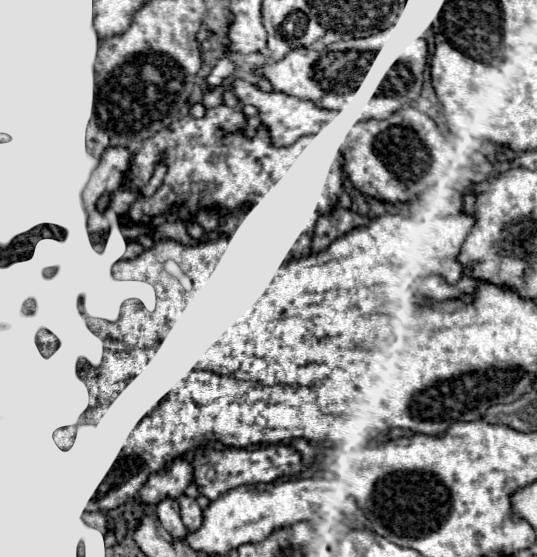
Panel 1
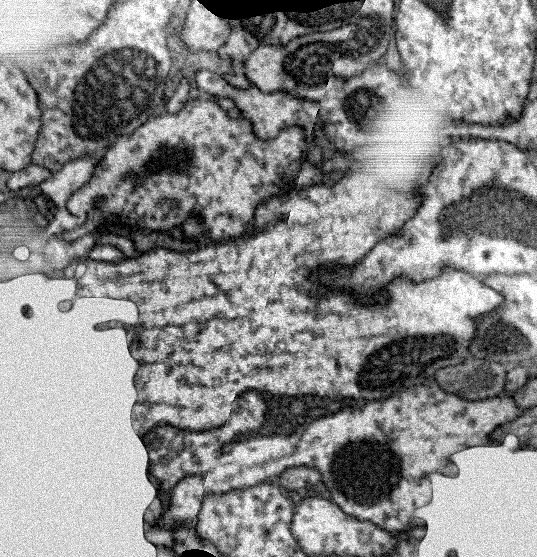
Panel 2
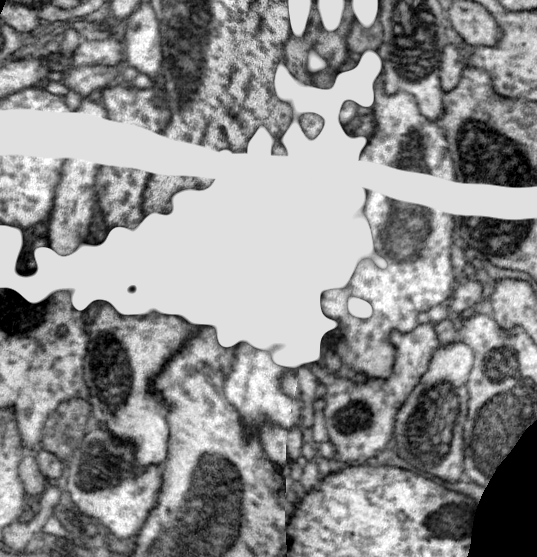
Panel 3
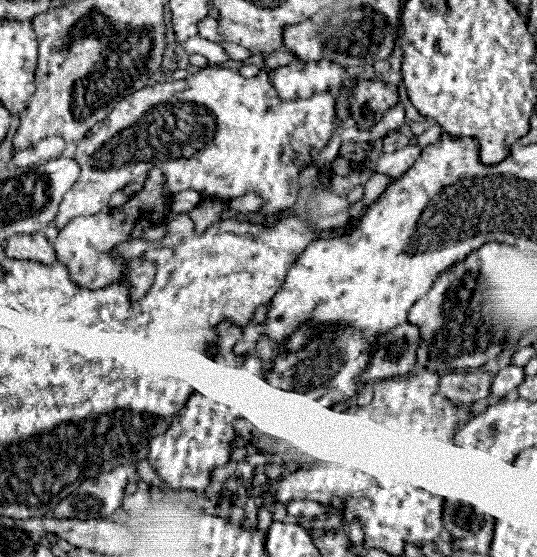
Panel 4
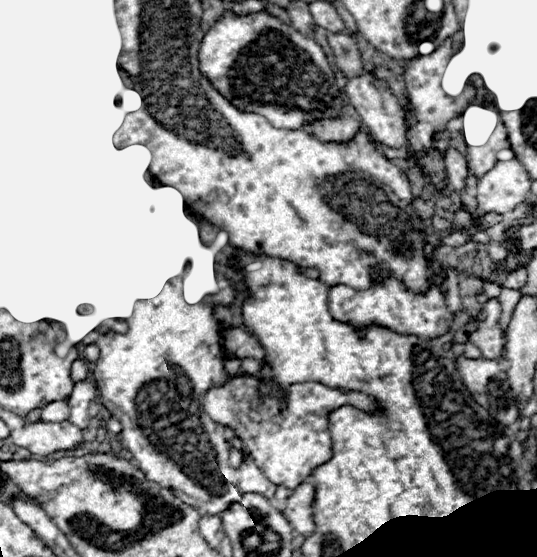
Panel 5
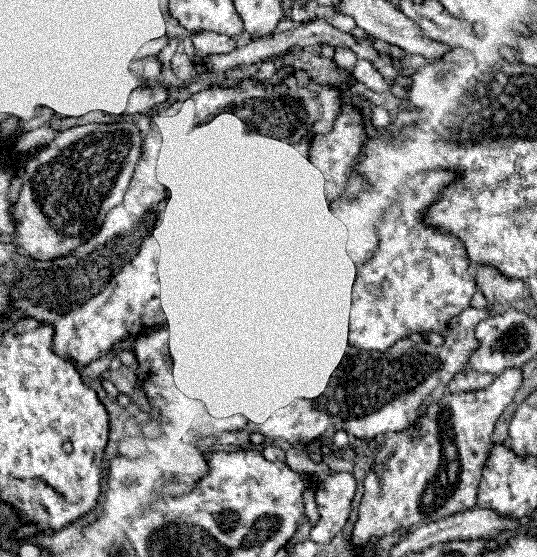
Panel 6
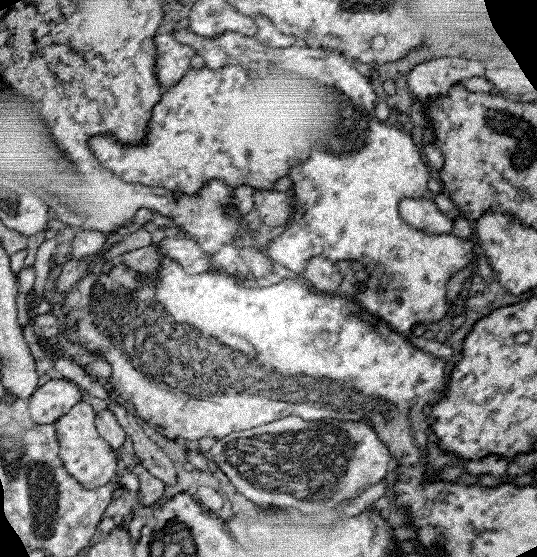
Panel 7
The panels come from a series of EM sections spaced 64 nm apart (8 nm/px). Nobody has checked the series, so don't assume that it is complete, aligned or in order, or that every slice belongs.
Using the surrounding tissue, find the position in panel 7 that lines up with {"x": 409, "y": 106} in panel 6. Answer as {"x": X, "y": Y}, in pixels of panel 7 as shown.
{"x": 57, "y": 228}

